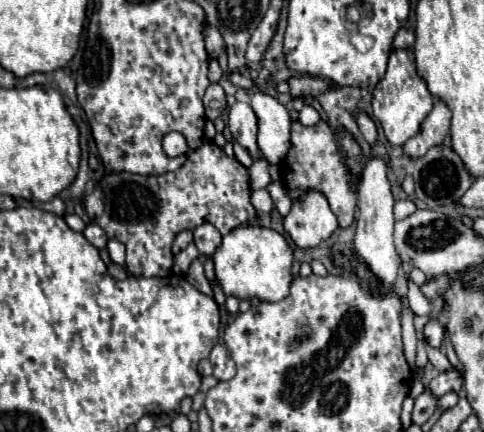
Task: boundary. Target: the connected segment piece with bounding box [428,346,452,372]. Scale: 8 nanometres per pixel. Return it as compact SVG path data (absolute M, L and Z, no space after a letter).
M428 346L428 360L434 364L434 368L438 368L440 372L448 372L452 368L452 364L448 362L448 358L438 350L438 348L430 348Z

